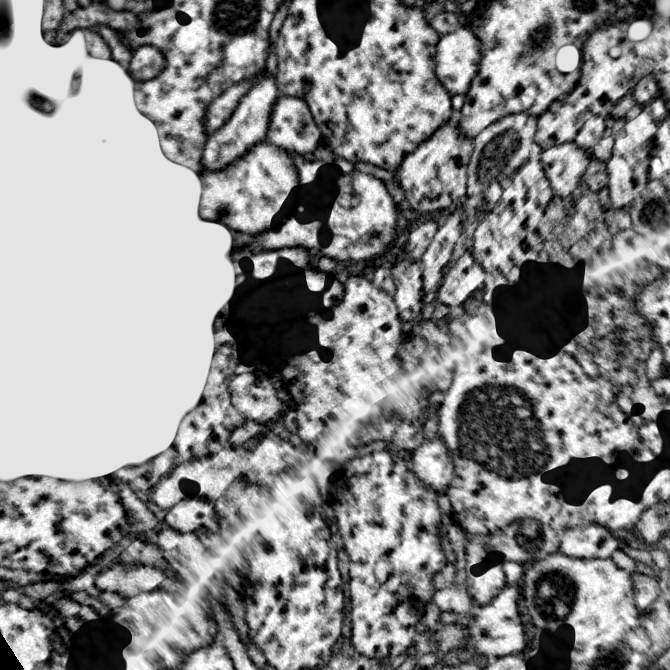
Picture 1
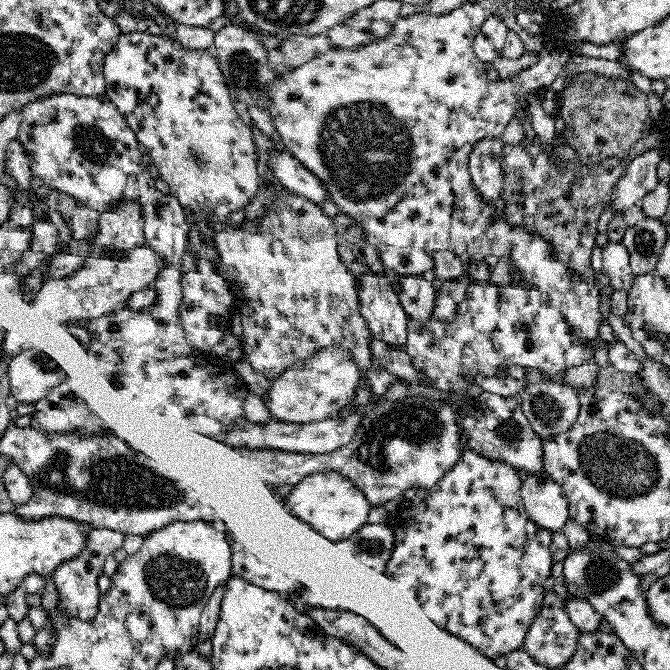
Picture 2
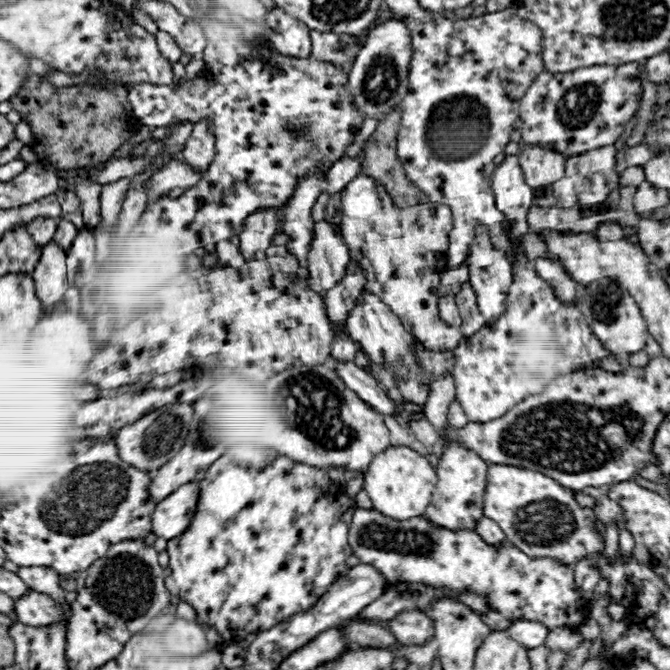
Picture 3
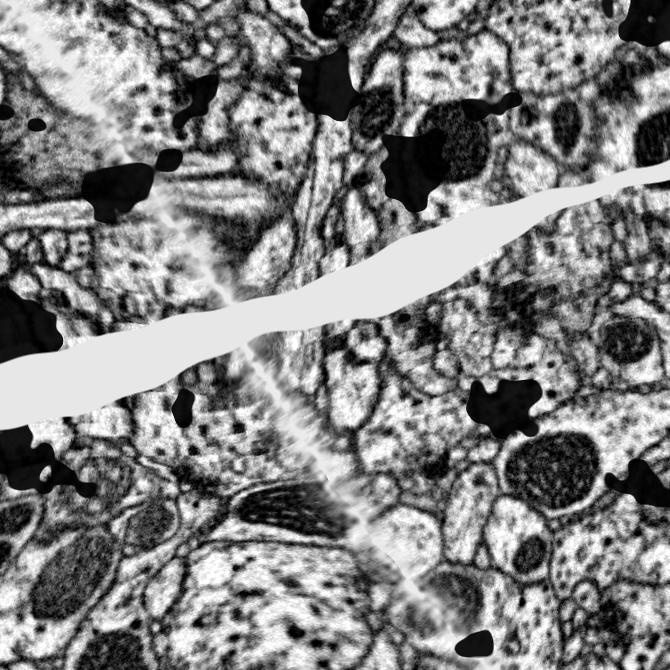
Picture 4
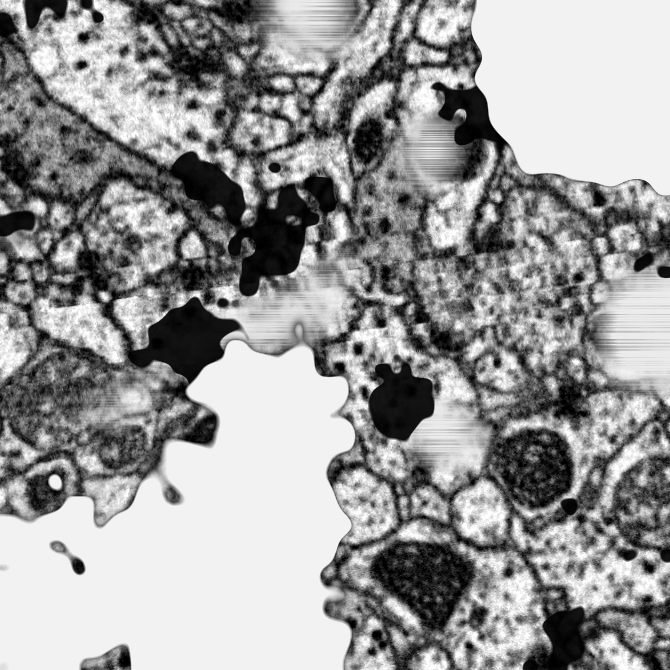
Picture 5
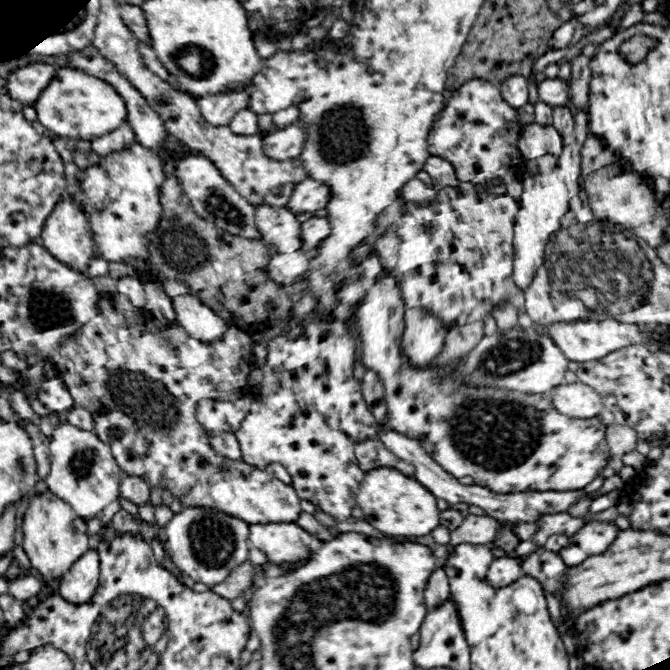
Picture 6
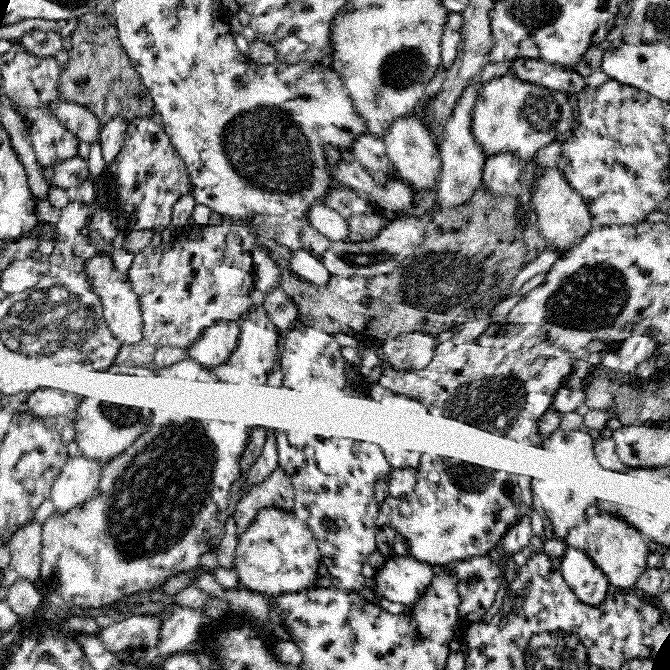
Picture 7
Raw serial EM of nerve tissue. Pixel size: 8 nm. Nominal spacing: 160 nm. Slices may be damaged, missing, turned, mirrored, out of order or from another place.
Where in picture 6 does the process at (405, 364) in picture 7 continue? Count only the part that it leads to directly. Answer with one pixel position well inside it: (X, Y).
(196, 320)

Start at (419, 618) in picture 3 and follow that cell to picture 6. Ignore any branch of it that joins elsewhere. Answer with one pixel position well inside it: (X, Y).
(504, 570)

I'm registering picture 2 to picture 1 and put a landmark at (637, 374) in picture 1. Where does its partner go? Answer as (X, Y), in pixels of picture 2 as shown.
(515, 111)

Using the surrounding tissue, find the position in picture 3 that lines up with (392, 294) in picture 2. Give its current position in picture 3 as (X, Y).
(306, 267)

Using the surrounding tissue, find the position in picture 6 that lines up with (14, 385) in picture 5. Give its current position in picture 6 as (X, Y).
(625, 242)

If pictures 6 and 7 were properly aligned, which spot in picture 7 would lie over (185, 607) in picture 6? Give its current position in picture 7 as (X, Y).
(499, 644)

